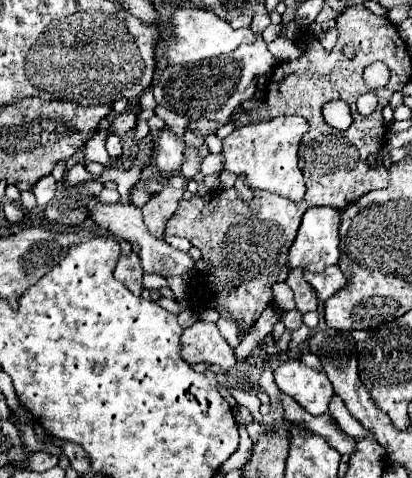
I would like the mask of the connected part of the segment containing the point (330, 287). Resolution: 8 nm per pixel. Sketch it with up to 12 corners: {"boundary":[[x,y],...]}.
{"boundary":[[338,266],[322,274],[304,270],[304,278],[316,288],[318,300],[326,302],[346,286]]}

